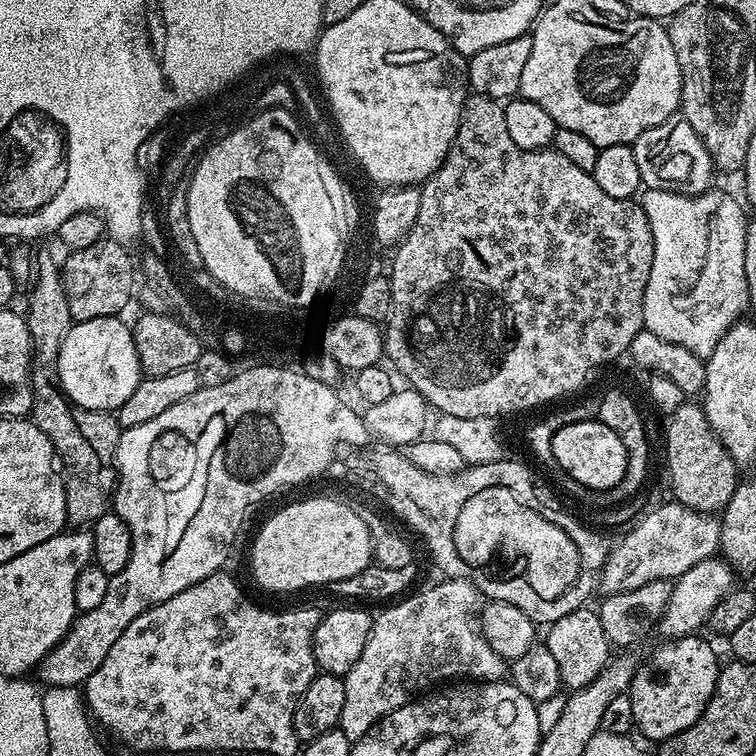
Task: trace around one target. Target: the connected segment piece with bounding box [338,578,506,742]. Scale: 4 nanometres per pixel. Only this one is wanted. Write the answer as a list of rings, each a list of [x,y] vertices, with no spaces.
[[[444,578],[441,581],[433,588],[413,591],[397,599],[392,604],[393,608],[386,609],[381,616],[377,615],[373,619],[370,638],[366,638],[366,646],[358,662],[354,662],[351,670],[344,675],[346,702],[342,702],[342,718],[338,727],[346,734],[346,738],[353,742],[361,740],[386,714],[445,682],[457,678],[467,678],[472,682],[505,679],[506,661],[492,649],[490,642],[480,632],[478,617],[482,607],[481,589],[472,580]]]

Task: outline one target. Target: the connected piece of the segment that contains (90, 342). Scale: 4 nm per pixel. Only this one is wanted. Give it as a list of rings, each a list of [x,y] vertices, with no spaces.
[[[120,316],[75,321],[66,338],[62,338],[62,350],[58,354],[58,378],[64,395],[76,407],[115,413],[122,402],[134,394],[142,378],[132,328],[125,325]]]

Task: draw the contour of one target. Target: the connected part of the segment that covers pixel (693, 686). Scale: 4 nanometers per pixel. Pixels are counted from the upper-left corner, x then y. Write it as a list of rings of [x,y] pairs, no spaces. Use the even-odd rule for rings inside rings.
[[[699,635],[678,636],[665,639],[664,644],[660,644],[648,656],[648,661],[644,665],[637,667],[632,674],[632,686],[628,689],[627,695],[634,706],[635,731],[641,732],[648,740],[659,742],[666,738],[674,738],[674,734],[682,734],[706,710],[706,702],[714,694],[714,686],[720,677],[722,667],[721,661],[716,661],[716,652],[704,640],[699,640]]]

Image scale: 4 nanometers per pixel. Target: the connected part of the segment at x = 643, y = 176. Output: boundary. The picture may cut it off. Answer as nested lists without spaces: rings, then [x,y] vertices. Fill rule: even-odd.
[[[683,114],[671,116],[666,122],[646,130],[631,144],[634,159],[638,161],[638,174],[645,189],[664,188],[667,192],[699,194],[709,191],[714,165],[702,138],[690,126]]]

